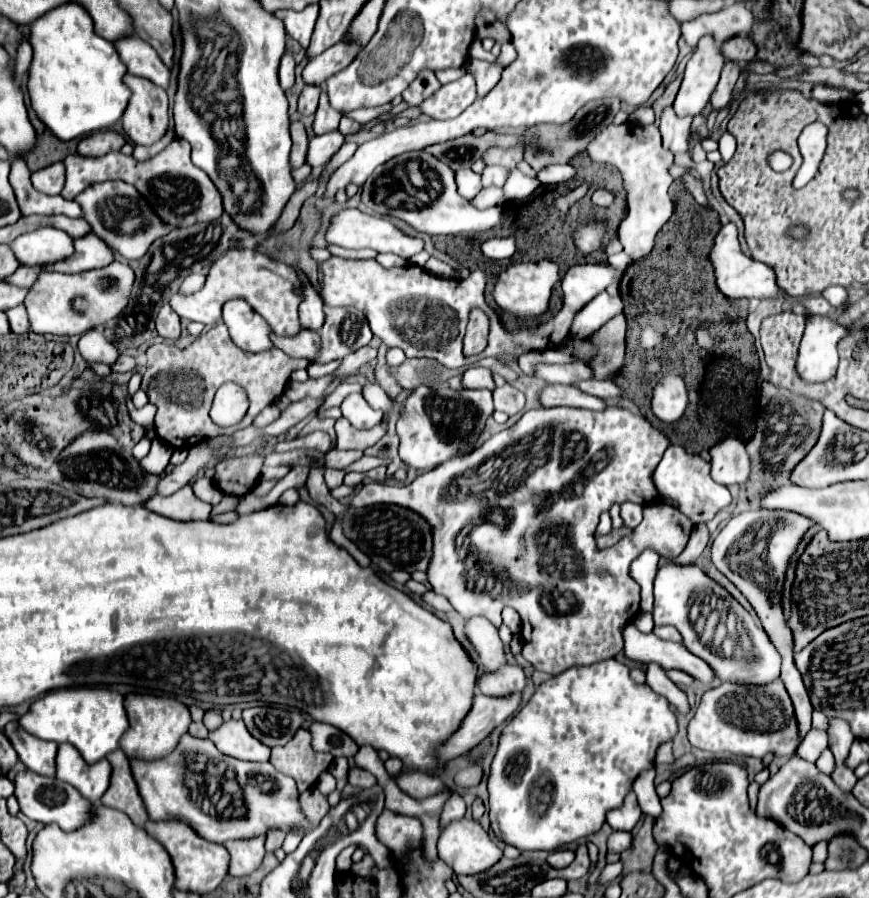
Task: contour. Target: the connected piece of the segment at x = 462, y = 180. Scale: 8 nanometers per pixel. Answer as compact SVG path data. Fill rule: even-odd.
M459 169L455 177L457 177L457 187L461 197L471 201L481 191L481 175L473 173L471 169Z

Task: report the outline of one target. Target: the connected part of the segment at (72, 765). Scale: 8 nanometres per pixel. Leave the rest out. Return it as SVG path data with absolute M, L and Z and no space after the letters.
M63 743L57 751L57 777L71 783L83 797L97 803L109 787L111 763L101 759L99 763L89 765L71 743Z

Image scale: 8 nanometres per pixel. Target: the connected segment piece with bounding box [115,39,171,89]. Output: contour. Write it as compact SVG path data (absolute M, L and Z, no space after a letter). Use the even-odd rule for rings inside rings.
M123 39L123 43L117 43L115 49L119 51L123 63L127 63L127 69L131 75L149 79L163 89L169 87L171 71L163 65L159 55L155 53L155 49L147 41Z

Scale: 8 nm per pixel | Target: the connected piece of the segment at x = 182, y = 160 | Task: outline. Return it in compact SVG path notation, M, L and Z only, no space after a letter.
M179 137L173 139L159 155L143 163L135 161L133 157L119 155L117 151L103 157L69 155L63 163L67 169L65 187L61 191L63 199L75 199L81 191L85 191L93 183L121 179L129 185L135 185L135 189L151 203L155 213L171 229L183 229L195 223L209 223L219 219L223 213L219 191L215 189L211 179L199 167L191 163L191 147L185 139L179 139Z

